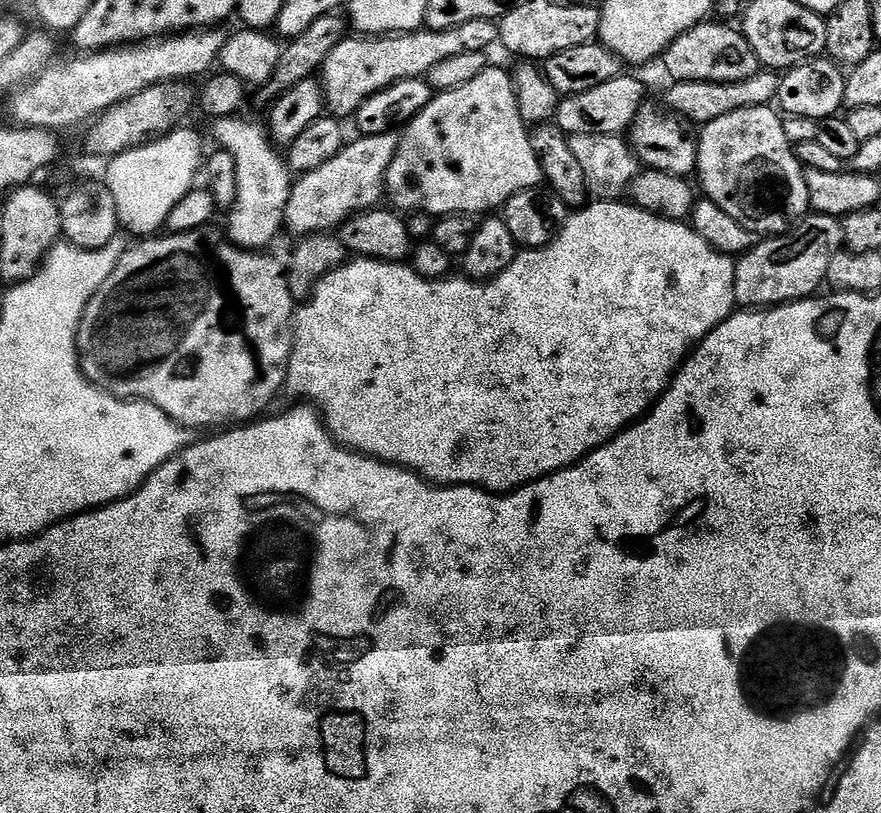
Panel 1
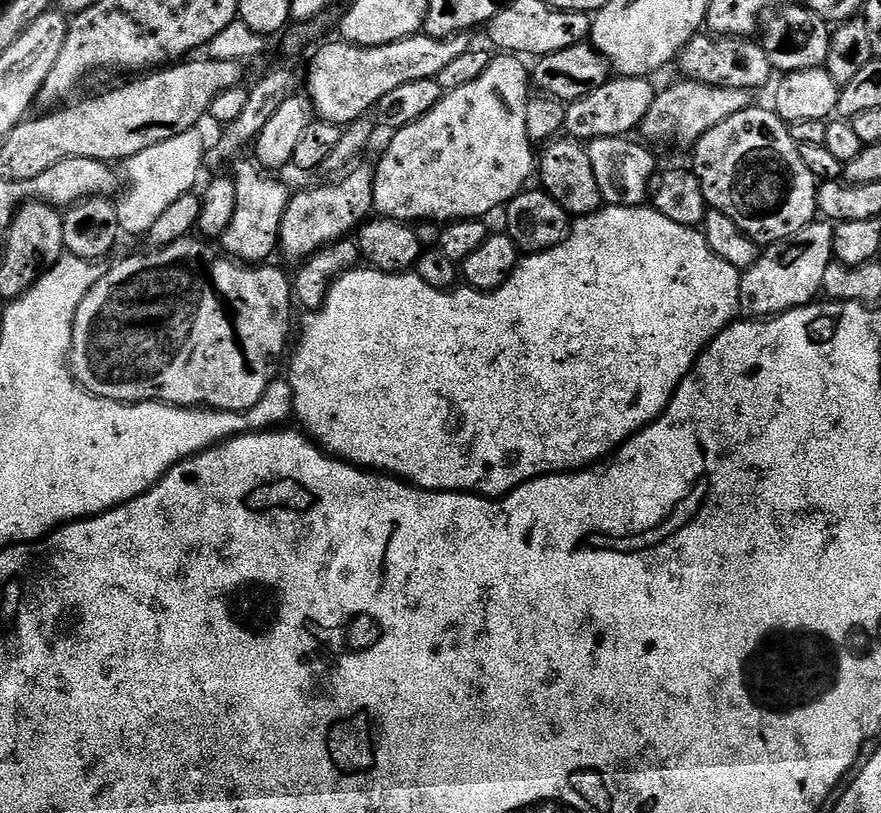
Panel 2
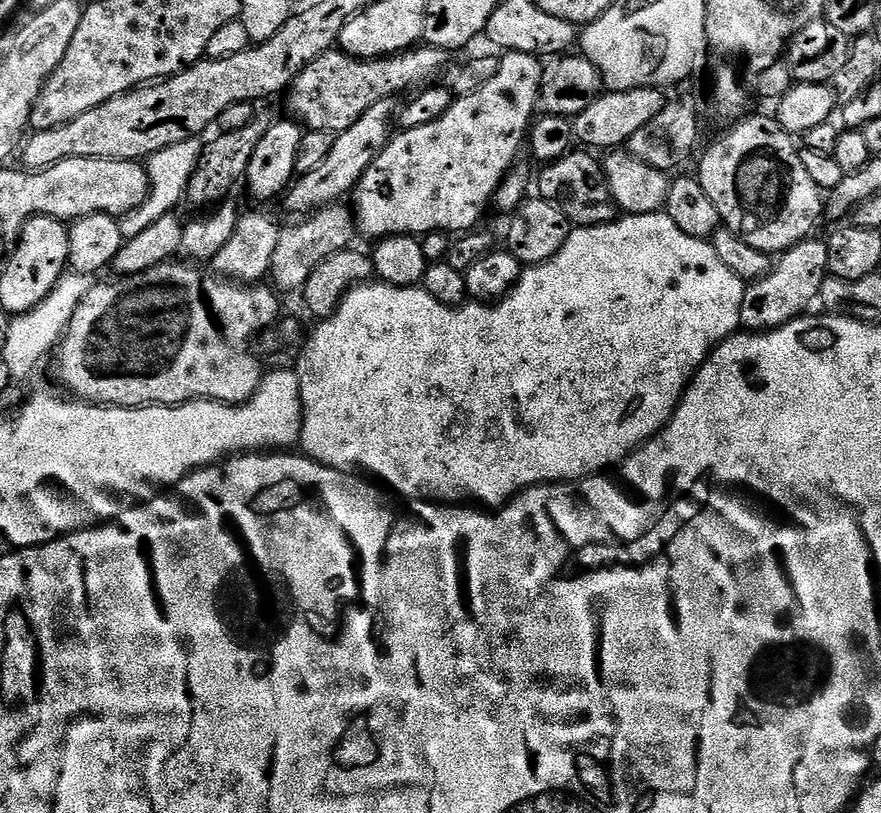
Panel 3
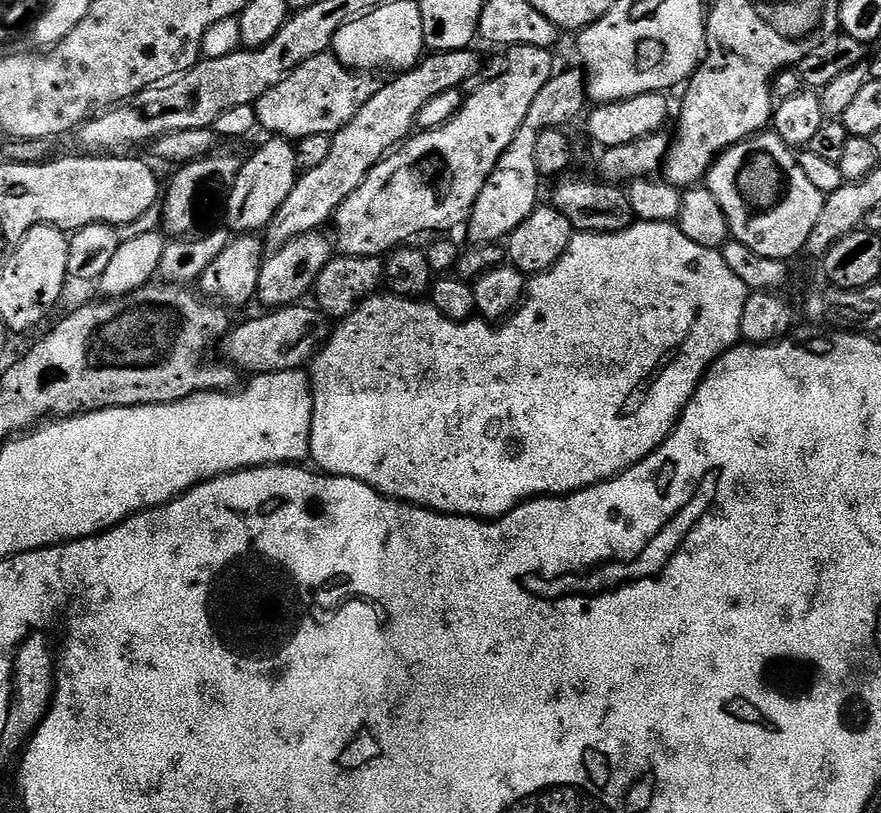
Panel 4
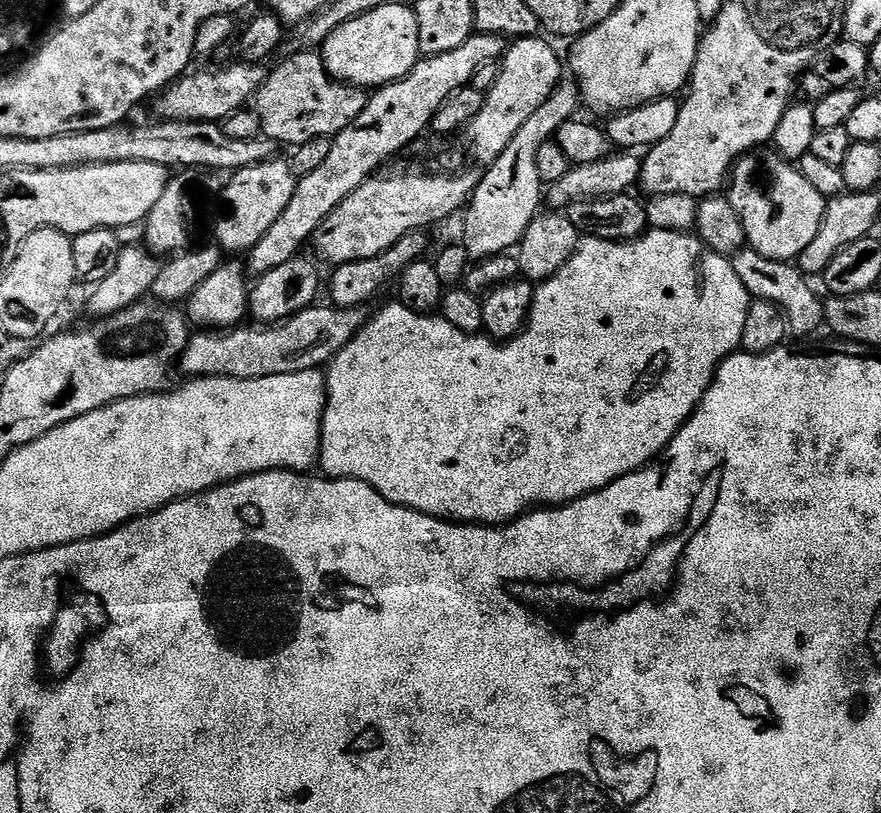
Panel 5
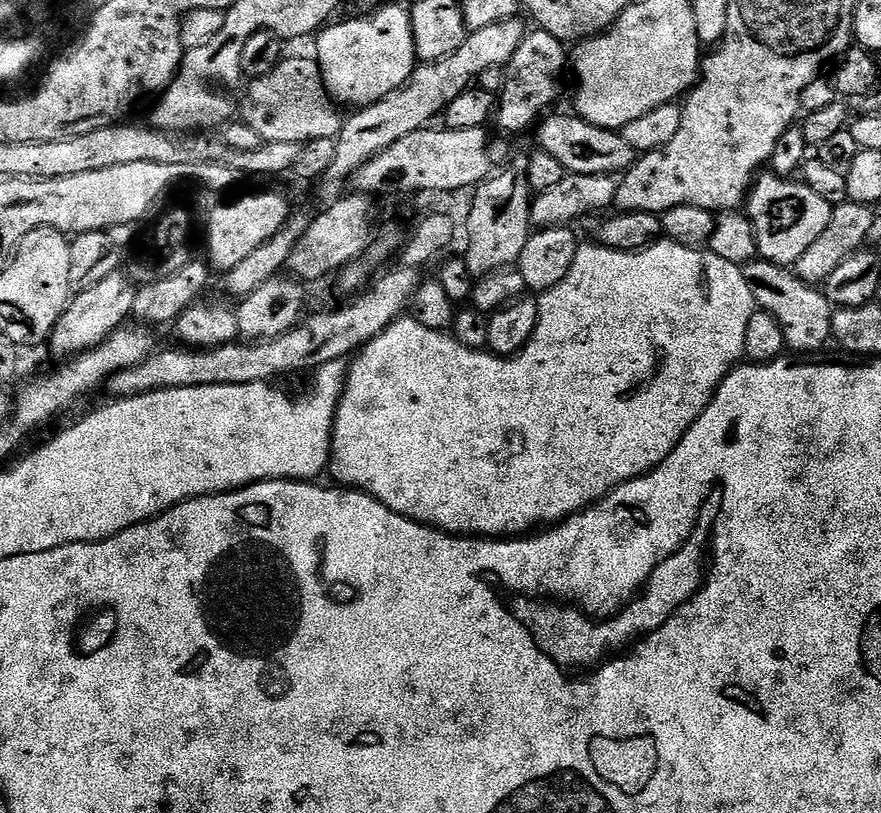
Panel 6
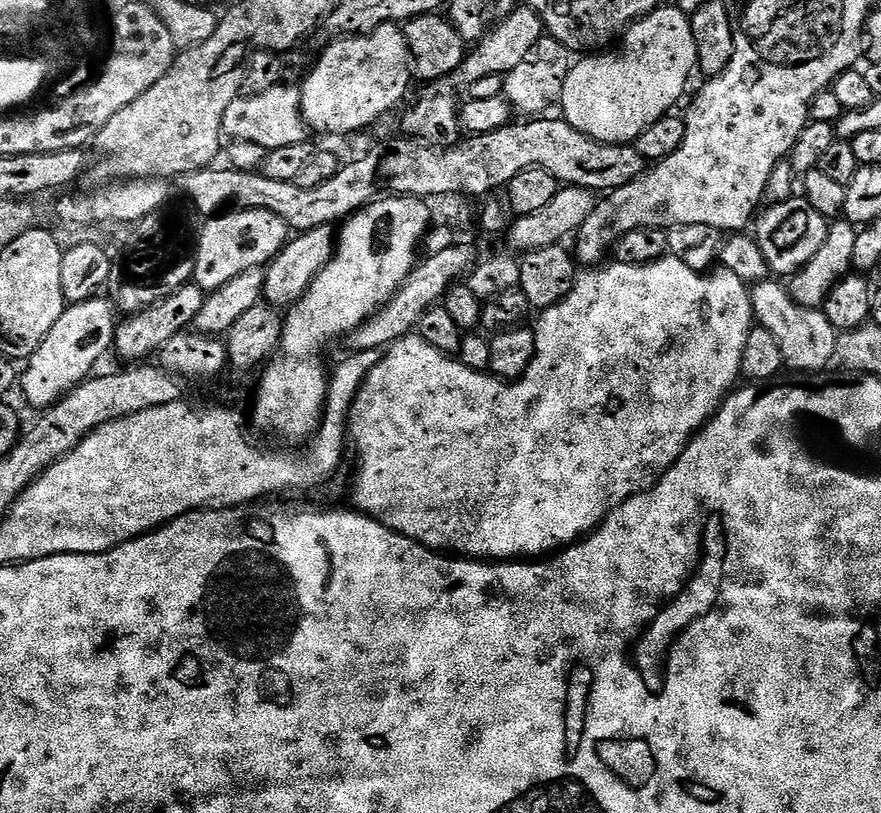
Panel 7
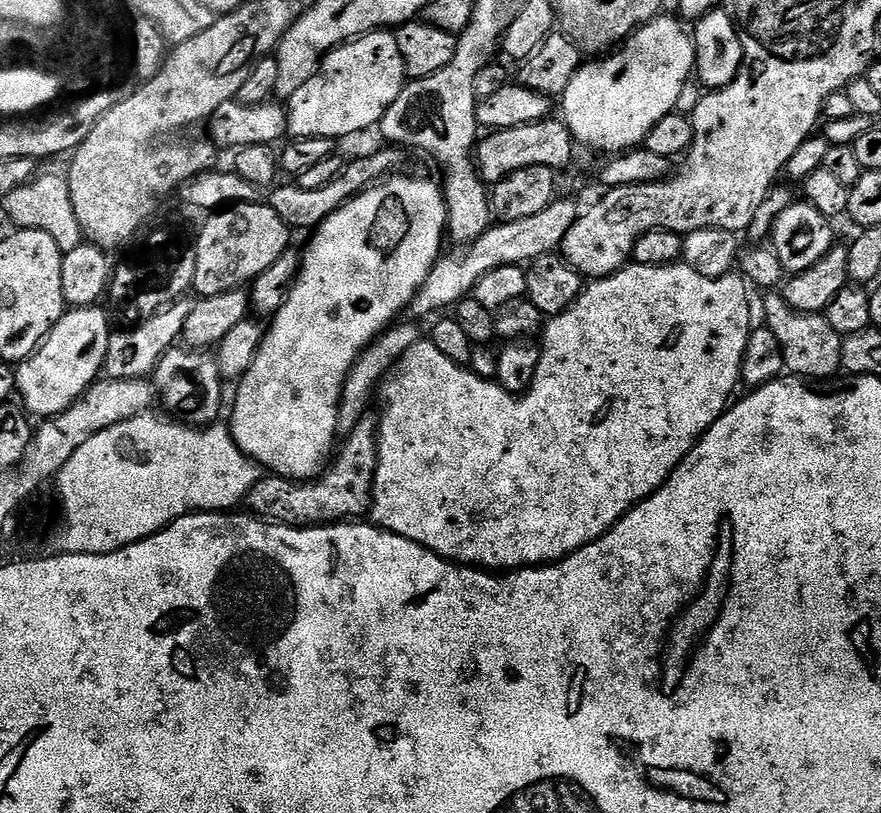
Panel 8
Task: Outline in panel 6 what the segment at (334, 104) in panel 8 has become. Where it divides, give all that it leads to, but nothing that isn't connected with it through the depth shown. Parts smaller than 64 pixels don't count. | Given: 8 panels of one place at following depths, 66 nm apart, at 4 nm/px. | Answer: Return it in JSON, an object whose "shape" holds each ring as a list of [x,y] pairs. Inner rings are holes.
{"shape":[[[388,4],[385,8],[377,7],[372,13],[373,16],[360,16],[357,20],[344,20],[341,24],[329,23],[321,31],[325,32],[316,40],[314,56],[320,65],[324,89],[337,105],[353,104],[351,107],[359,110],[378,102],[403,86],[418,67],[411,11],[407,7],[399,8],[396,4]]]}

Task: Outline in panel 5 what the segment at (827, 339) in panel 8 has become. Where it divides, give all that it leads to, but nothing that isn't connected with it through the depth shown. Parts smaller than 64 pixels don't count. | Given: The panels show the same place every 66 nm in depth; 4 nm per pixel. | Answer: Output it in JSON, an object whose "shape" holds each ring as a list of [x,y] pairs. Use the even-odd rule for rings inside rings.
{"shape":[[[747,246],[731,257],[734,274],[742,278],[742,286],[746,286],[749,297],[757,300],[768,300],[776,305],[788,322],[789,333],[795,336],[808,336],[816,332],[824,324],[824,300],[816,297],[809,281],[795,263],[782,260],[771,260]]]}

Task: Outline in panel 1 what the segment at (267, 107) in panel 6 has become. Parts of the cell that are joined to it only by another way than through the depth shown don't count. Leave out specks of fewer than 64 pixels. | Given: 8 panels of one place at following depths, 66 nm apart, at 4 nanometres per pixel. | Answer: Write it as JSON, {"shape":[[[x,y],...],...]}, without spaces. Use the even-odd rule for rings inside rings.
{"shape":[[[475,20],[474,22],[462,22],[462,26],[454,26],[453,28],[447,28],[446,30],[438,30],[437,32],[431,30],[421,30],[419,32],[401,32],[399,34],[393,34],[390,36],[366,36],[363,34],[349,34],[344,37],[342,42],[338,42],[338,46],[334,46],[332,53],[326,58],[324,67],[320,69],[318,73],[318,79],[324,86],[324,102],[327,111],[331,115],[337,118],[355,117],[358,106],[362,106],[362,102],[366,102],[366,98],[370,98],[374,94],[378,94],[378,90],[386,90],[386,86],[390,86],[394,82],[399,80],[405,80],[406,78],[424,78],[427,77],[428,72],[434,69],[434,66],[438,66],[440,62],[445,62],[448,58],[455,58],[460,54],[474,54],[475,52],[489,51],[491,44],[495,45],[500,38],[500,30],[496,20]]]}

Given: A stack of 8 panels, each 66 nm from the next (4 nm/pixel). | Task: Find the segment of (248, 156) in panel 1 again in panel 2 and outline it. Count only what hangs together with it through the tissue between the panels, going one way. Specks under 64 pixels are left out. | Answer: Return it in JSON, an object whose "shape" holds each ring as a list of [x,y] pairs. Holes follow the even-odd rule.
{"shape":[[[241,159],[235,168],[234,179],[238,190],[238,206],[234,206],[234,218],[230,218],[230,226],[226,226],[224,235],[219,237],[218,244],[223,255],[245,266],[260,266],[271,261],[268,259],[272,255],[274,257],[277,255],[282,214],[286,214],[290,188],[279,184],[272,177],[275,175],[261,168],[255,159]]]}

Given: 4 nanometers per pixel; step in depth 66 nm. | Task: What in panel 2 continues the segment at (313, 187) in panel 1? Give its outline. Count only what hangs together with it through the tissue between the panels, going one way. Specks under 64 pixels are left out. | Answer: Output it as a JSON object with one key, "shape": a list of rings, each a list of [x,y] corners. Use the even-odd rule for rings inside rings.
{"shape":[[[371,163],[359,164],[345,171],[341,175],[345,176],[333,184],[320,184],[317,188],[304,188],[301,192],[291,193],[286,214],[282,214],[278,252],[281,257],[284,255],[292,266],[310,259],[327,244],[351,237],[360,225],[373,215],[376,173]]]}

